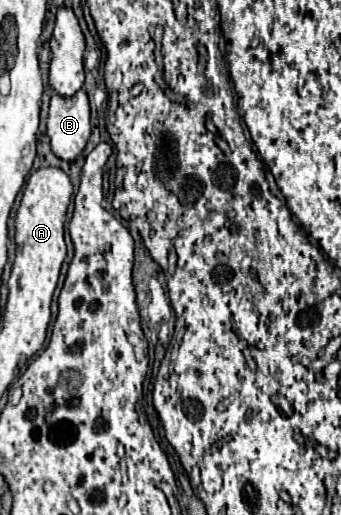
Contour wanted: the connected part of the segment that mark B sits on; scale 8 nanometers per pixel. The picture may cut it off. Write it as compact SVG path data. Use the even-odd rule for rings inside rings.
M82 89L70 99L52 95L48 137L52 153L62 161L74 161L84 151L90 137L90 107Z

